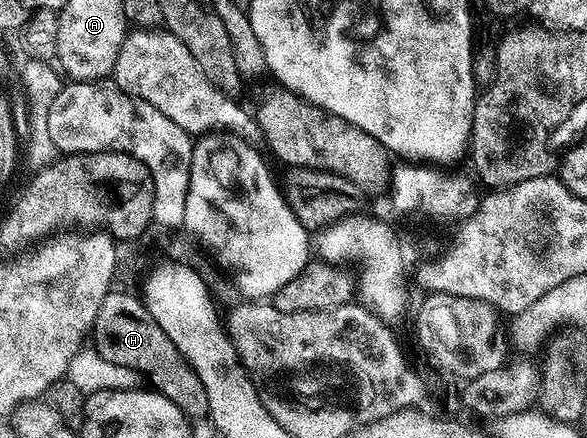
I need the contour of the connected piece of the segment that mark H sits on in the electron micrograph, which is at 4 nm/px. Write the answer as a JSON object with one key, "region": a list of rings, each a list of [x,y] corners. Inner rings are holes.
{"region":[[[119,288],[112,289],[110,294],[105,296],[105,300],[101,300],[101,308],[97,312],[97,320],[95,321],[95,328],[93,331],[93,340],[96,340],[95,343],[96,349],[99,351],[103,357],[108,358],[111,362],[115,364],[121,364],[125,368],[133,368],[134,370],[139,371],[140,375],[153,378],[157,384],[155,384],[158,393],[165,395],[165,397],[170,400],[173,404],[177,404],[177,408],[179,411],[185,415],[187,415],[188,419],[196,420],[195,418],[204,417],[207,414],[207,409],[209,408],[209,396],[205,394],[205,384],[202,383],[202,380],[199,378],[197,372],[194,367],[190,365],[187,358],[184,357],[182,351],[178,350],[176,346],[173,344],[173,340],[169,340],[169,336],[165,336],[165,332],[161,332],[161,328],[157,324],[157,320],[153,320],[153,316],[147,310],[147,307],[143,304],[142,297],[136,296],[135,298],[131,294],[126,294],[125,291],[119,290]]]}

